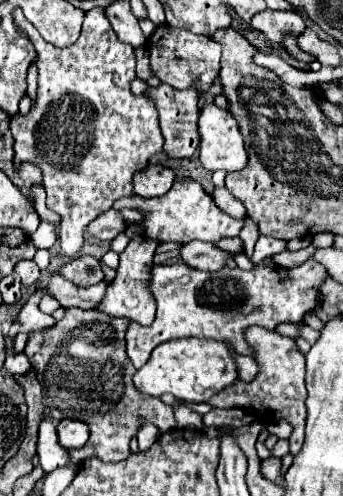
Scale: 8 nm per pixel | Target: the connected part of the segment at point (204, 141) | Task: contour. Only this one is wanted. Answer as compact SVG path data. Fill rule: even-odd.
M205 104L199 112L199 162L205 170L233 172L247 164L243 138L235 118L215 104Z

